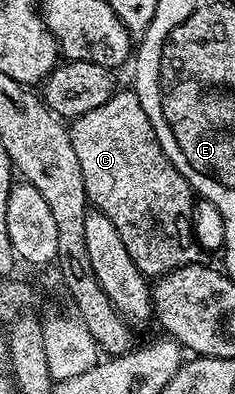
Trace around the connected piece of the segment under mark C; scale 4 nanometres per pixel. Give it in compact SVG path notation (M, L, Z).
M118 89L107 104L99 104L99 108L91 108L91 112L72 119L69 135L79 168L83 168L83 184L90 203L101 210L111 224L115 224L127 252L131 252L131 260L135 260L142 274L156 280L162 274L202 261L202 248L193 235L195 191L163 152L155 136L155 128L151 128L151 120L147 120L147 112L143 112L143 104L139 104L136 92Z

